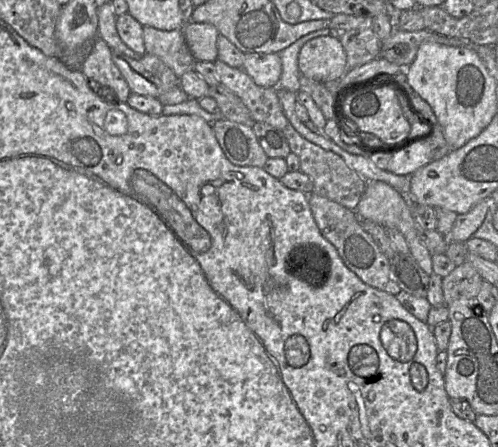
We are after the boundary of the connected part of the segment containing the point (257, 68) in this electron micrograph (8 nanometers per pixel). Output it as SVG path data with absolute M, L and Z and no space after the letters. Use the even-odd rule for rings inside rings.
M245 53L242 69L258 86L277 88L282 62L278 53Z

